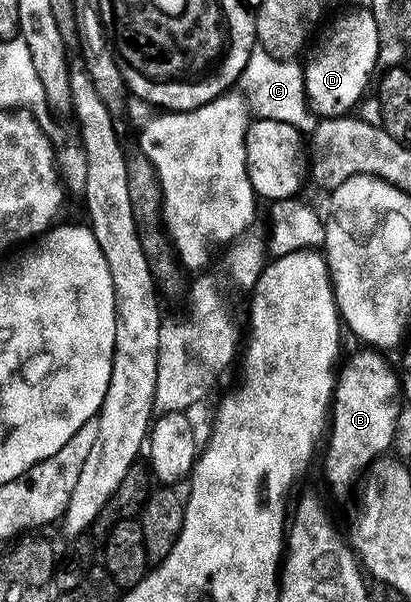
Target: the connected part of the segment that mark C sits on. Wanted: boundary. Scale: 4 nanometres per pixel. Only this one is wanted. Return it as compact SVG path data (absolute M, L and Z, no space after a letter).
M258 47L248 61L239 85L256 118L287 123L304 135L311 135L317 129L319 119L306 99L304 68L300 64L275 60L265 49Z

